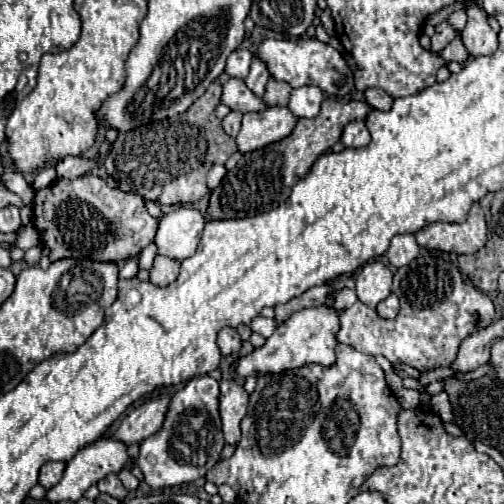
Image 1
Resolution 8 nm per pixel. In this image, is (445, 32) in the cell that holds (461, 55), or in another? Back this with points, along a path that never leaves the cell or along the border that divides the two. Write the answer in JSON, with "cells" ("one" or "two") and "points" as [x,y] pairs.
{"cells":"two","points":[[440,55],[440,52],[452,40],[454,40],[456,36],[459,35]]}

